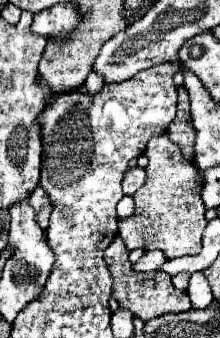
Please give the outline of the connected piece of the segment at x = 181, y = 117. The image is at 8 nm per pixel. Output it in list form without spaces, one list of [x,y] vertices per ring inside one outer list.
[[[181,86],[177,90],[179,94],[179,104],[177,104],[177,116],[171,122],[167,136],[171,142],[175,142],[181,152],[183,158],[193,162],[193,144],[195,144],[195,130],[193,130],[193,122],[191,122],[191,112],[189,112],[189,96],[187,90]]]

